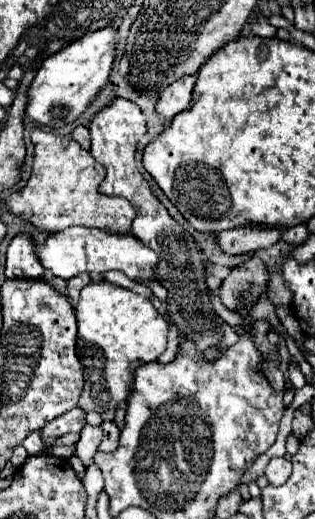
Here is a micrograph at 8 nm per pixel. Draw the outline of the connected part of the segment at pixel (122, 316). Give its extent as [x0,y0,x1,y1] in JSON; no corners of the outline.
[74,282,168,412]

